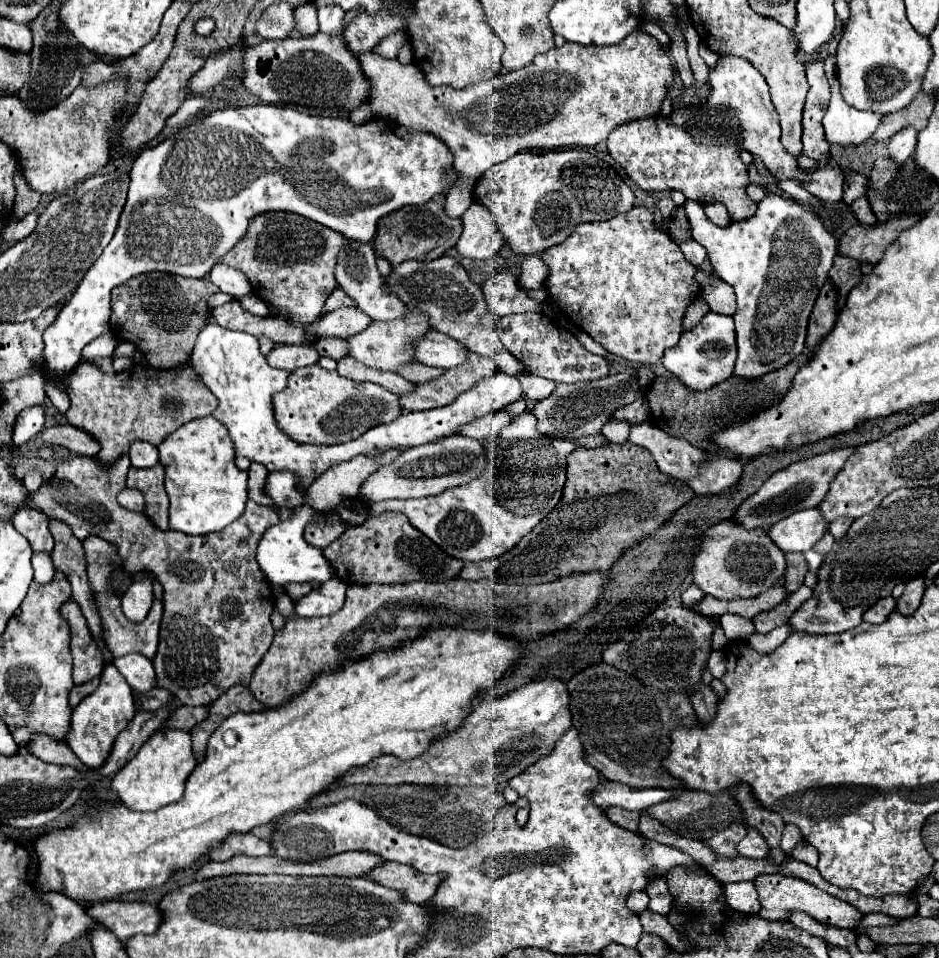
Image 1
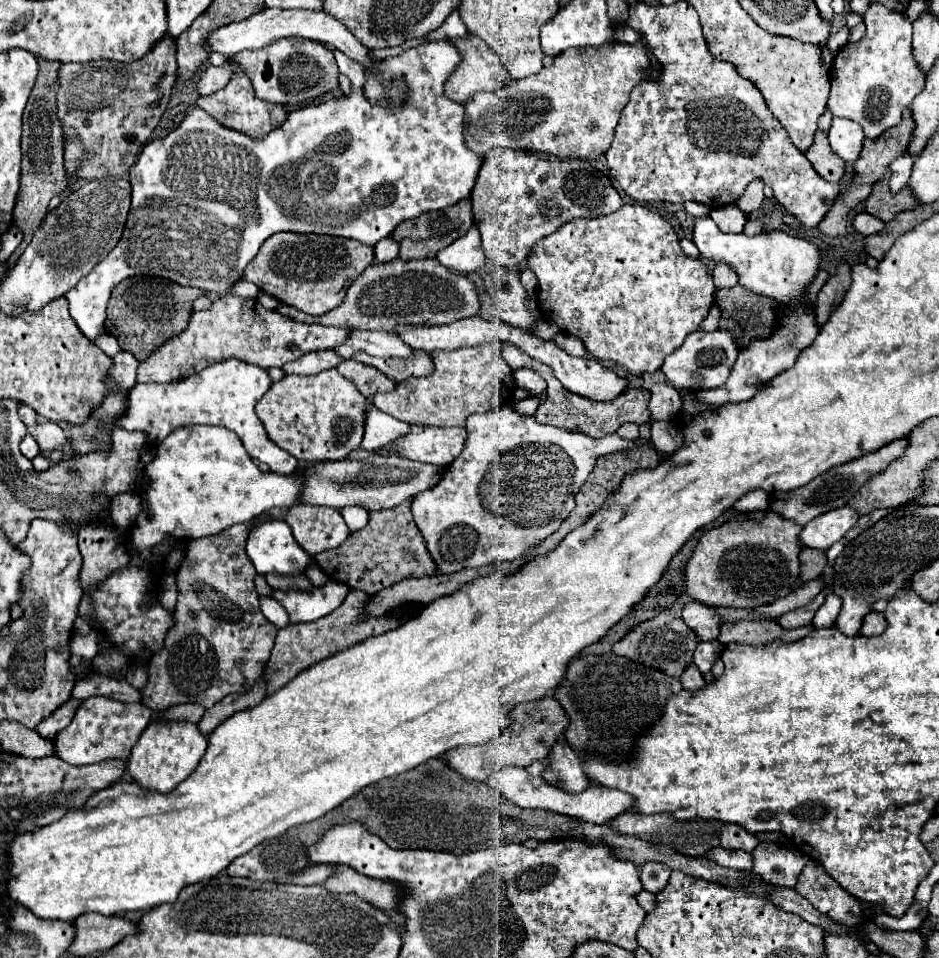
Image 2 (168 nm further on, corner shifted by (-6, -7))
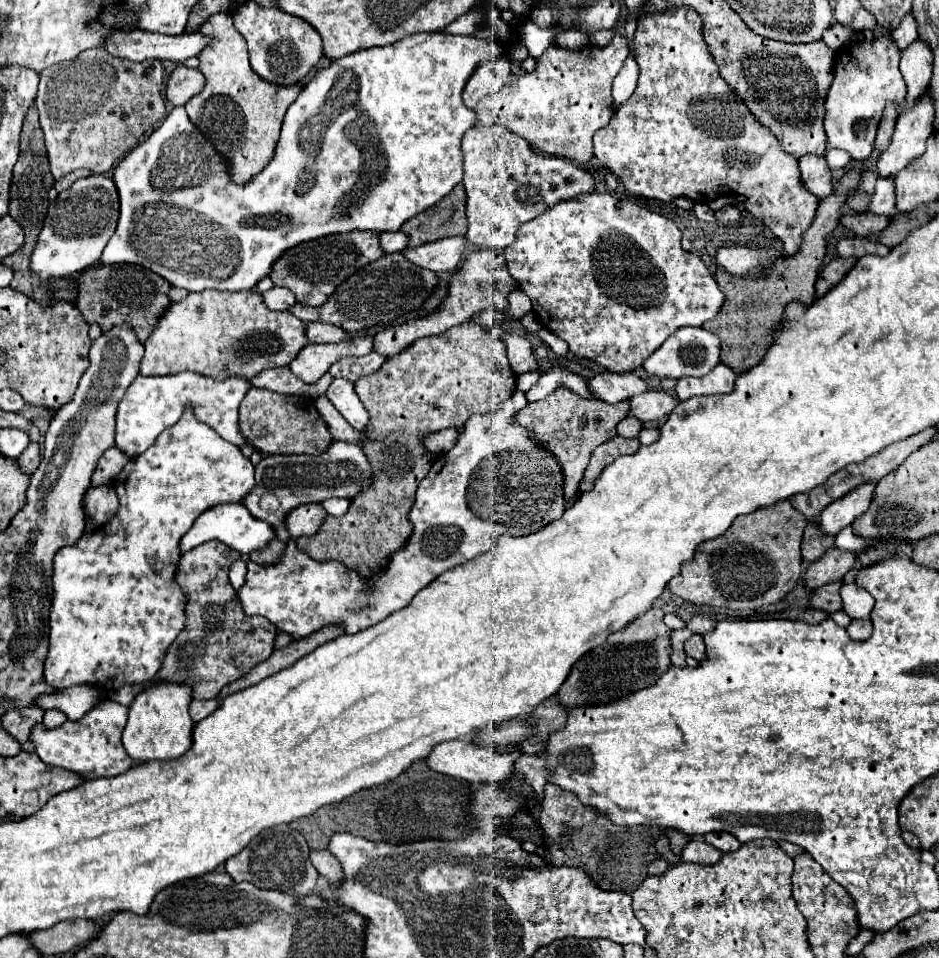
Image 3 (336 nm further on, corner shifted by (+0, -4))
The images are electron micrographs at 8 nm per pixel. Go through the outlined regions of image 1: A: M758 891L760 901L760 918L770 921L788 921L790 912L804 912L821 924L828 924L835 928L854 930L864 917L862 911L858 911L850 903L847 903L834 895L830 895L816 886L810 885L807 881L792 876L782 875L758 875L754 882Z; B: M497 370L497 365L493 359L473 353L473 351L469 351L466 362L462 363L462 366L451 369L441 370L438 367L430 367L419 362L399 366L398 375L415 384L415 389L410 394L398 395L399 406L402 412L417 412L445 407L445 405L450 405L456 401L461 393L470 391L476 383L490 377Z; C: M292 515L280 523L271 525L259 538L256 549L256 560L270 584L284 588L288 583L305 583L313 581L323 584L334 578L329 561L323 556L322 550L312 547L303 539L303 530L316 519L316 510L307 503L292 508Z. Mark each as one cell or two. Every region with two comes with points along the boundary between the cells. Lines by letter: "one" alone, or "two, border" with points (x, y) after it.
A: one
B: two, border (443, 370), (437, 377), (415, 384)
C: one

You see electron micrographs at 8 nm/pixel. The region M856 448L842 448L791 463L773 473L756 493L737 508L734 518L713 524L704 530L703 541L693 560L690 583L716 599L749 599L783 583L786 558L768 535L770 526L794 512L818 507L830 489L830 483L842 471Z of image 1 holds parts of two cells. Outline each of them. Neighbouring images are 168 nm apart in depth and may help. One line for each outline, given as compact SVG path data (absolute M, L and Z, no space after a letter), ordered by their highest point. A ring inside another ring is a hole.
M852 447L829 450L815 457L804 459L804 461L791 463L773 473L756 493L740 504L734 514L734 520L741 522L747 530L752 530L752 528L764 525L773 526L788 515L793 515L794 512L818 507L828 495L830 483L842 471L845 462L852 453L855 453L855 450L856 448Z
M734 518L713 524L704 530L703 541L693 560L690 583L704 594L716 599L749 599L761 595L773 586L783 583L786 558L768 535L769 525L747 530Z

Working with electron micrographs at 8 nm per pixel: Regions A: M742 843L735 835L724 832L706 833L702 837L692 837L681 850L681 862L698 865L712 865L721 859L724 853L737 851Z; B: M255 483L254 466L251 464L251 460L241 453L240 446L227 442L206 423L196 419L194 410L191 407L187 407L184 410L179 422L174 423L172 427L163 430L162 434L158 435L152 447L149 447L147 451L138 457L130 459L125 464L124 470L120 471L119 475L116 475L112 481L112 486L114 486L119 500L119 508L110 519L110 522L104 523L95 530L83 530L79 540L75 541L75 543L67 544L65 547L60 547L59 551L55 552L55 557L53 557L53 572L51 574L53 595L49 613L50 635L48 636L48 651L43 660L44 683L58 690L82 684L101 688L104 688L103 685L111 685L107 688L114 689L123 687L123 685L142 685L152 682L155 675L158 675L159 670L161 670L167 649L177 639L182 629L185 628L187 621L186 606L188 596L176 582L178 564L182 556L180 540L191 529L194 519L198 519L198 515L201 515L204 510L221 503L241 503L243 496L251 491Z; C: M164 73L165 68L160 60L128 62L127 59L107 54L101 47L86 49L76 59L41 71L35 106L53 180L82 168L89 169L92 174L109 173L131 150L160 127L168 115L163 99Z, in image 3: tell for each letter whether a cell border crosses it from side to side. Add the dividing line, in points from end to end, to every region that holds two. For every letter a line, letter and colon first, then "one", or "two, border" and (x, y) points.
A: two, border (700, 837), (712, 845), (723, 854)
B: one
C: one

